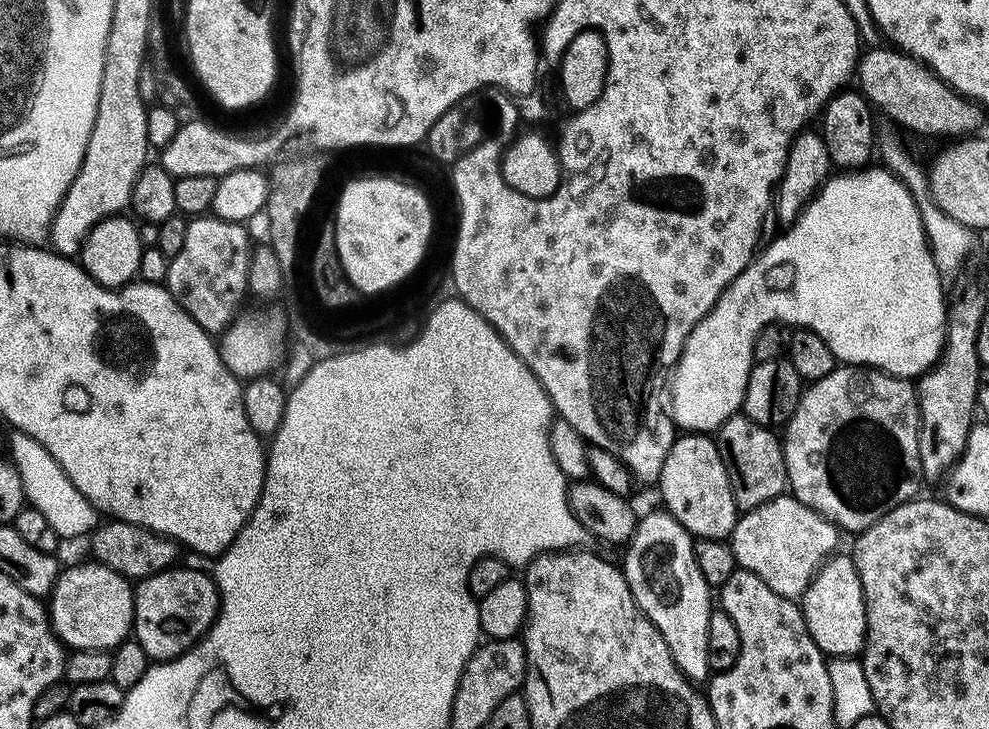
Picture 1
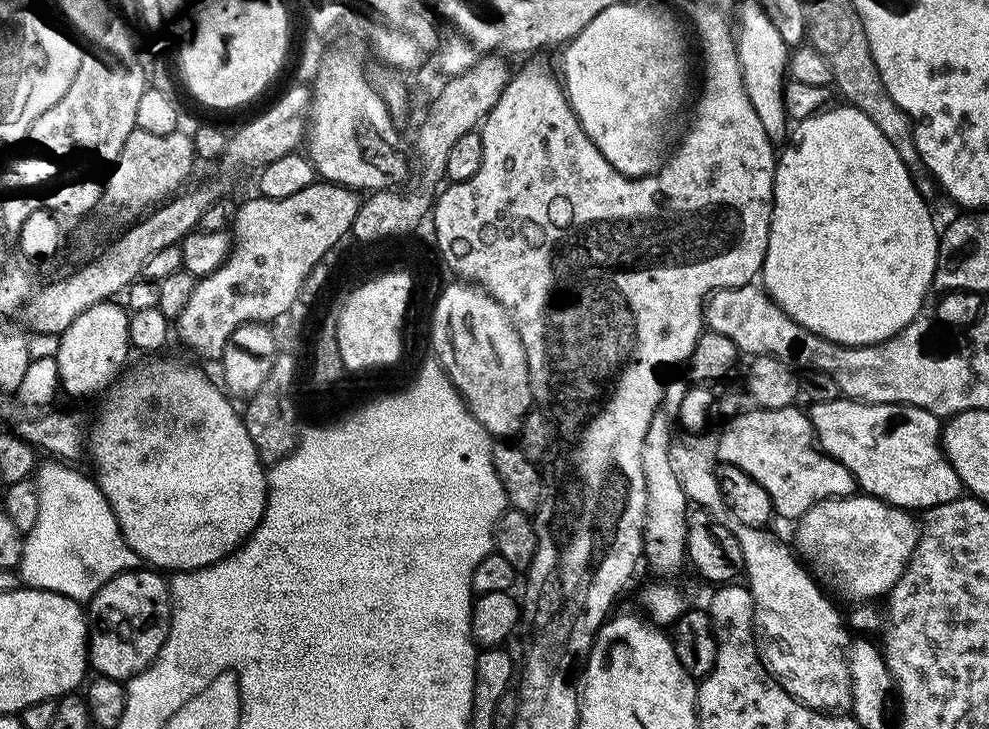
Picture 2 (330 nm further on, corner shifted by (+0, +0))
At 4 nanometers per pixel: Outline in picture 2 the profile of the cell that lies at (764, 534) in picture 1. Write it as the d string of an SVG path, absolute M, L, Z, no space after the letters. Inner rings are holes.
M867 494L824 500L821 504L813 506L806 515L799 517L795 525L795 547L805 561L813 560L826 575L833 576L837 586L854 600L852 602L872 602L876 600L876 592L880 598L887 597L904 572L904 567L908 565L913 550L916 549L918 524L917 521L916 524L912 521L912 516L911 511L896 508L893 504L887 504L886 501Z

